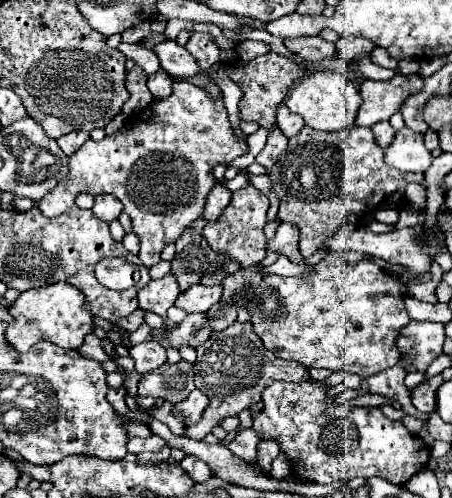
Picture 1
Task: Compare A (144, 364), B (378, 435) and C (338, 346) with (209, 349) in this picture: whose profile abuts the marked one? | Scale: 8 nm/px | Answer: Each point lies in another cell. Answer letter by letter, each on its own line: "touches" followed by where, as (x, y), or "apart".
A: apart
B: touches (282, 379)
C: touches (271, 351)

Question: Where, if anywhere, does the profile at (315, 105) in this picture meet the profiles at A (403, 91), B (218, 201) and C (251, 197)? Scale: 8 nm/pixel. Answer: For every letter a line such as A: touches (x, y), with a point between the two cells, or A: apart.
A: touches (359, 105)
B: apart
C: apart

